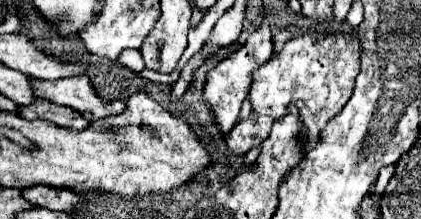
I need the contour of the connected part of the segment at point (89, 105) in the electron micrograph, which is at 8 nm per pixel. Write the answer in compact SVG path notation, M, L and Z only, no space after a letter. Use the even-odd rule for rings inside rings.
M87 75L57 79L57 81L33 81L35 97L49 99L57 105L69 105L85 115L87 121L99 121L113 115L125 113L125 99L105 101L95 91L91 79Z

